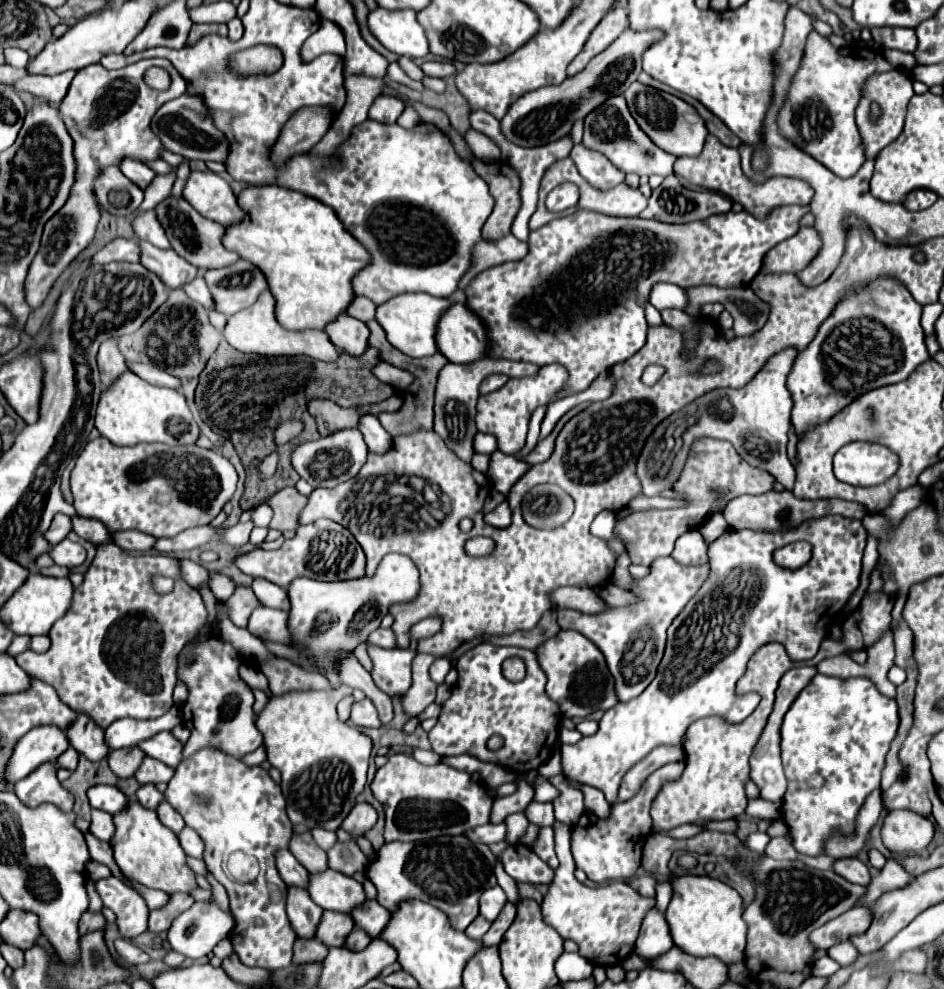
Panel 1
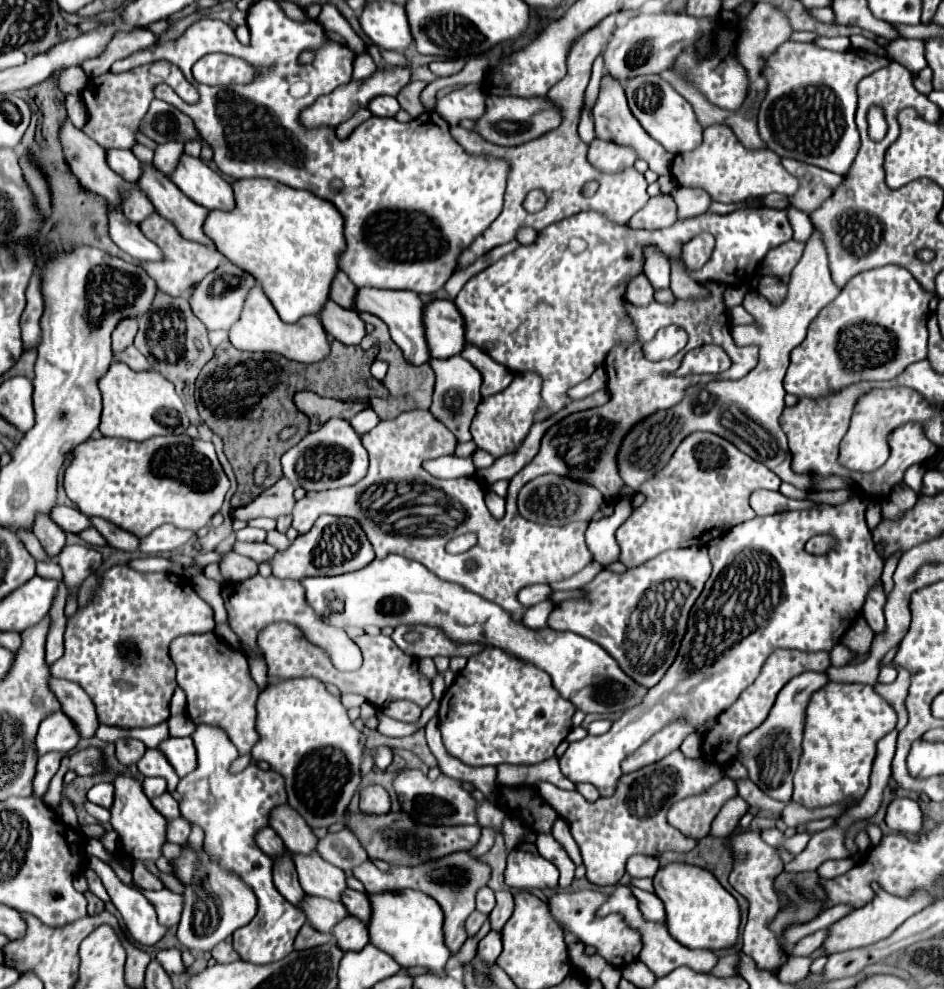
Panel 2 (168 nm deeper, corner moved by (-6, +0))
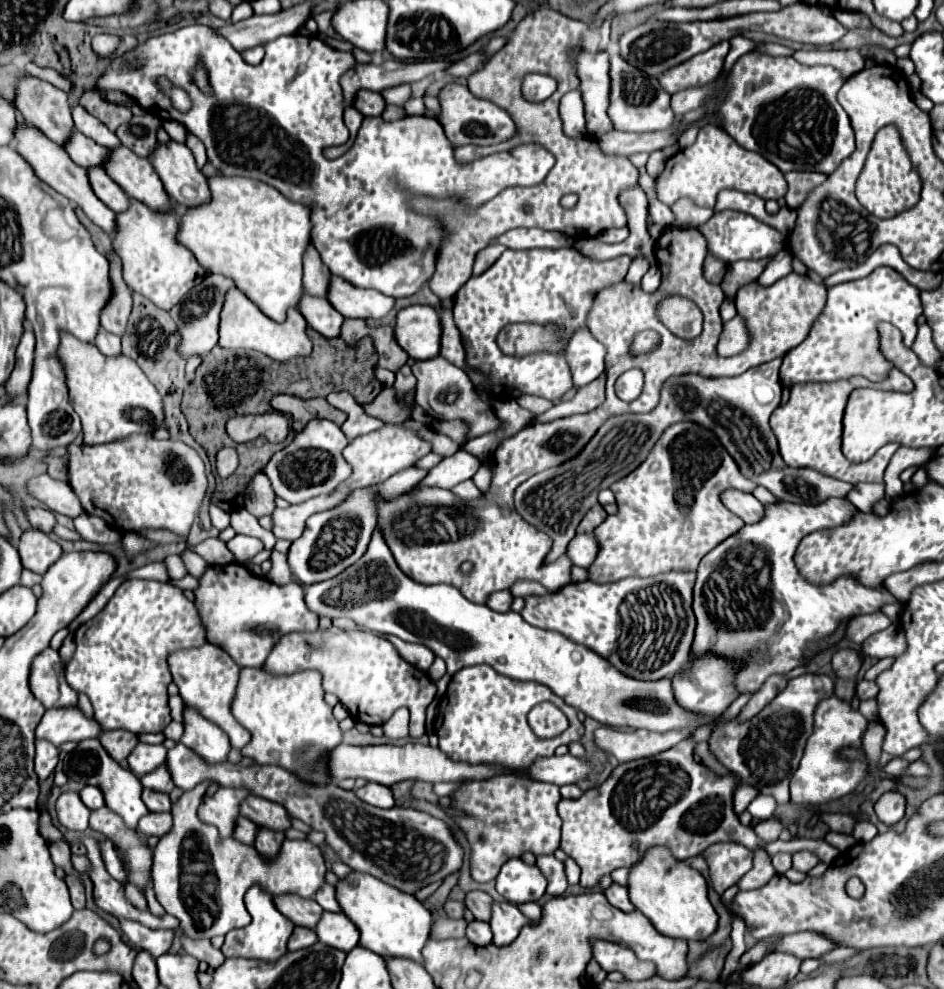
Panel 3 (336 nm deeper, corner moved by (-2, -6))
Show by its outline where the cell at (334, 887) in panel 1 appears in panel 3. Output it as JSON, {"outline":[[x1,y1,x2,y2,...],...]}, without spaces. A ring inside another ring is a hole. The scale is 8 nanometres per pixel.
{"outline":[[214,781,198,783,194,789,184,791,172,805,174,829,158,841,150,873,158,901,166,913,180,921,180,931,190,939,212,939,216,935,226,935,232,929,250,925,244,895,254,883,260,883,272,895,292,893,304,899,312,899,314,893,318,893,318,889,326,883,324,857,308,839,286,839,280,855,270,863,262,859,254,847,242,845,234,837,220,839,218,829,200,823,196,809,200,797,210,785,214,785]]}

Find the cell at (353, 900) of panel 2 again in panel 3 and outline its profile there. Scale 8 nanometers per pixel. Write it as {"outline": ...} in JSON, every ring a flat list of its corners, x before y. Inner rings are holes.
{"outline":[[324,883,324,887,316,893,314,897,326,911,332,911,332,913,342,913,342,909,338,907,338,899,336,899,336,889,330,885,330,883]]}

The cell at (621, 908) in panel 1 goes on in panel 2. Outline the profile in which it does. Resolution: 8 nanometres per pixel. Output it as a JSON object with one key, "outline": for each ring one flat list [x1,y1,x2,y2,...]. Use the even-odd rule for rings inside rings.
{"outline":[[558,891,552,899,550,899,550,909,554,919,562,925,568,927,568,931,572,931,574,935,580,937,580,941,584,945,592,945,598,949,598,955,602,955,610,965,622,969,624,965,632,963,638,959,638,953,642,949,640,943,640,935,626,927,624,919,620,915,608,915,608,917,594,917,594,911,608,899,608,895,604,893,596,893,596,891,580,891,580,893,562,893]]}

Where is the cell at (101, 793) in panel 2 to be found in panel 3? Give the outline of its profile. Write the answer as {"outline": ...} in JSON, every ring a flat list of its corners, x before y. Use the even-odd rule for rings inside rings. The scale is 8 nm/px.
{"outline":[[84,787,80,791,80,797,82,797,84,805,88,805,88,809,92,809,92,811,104,807,104,795,98,787]]}

